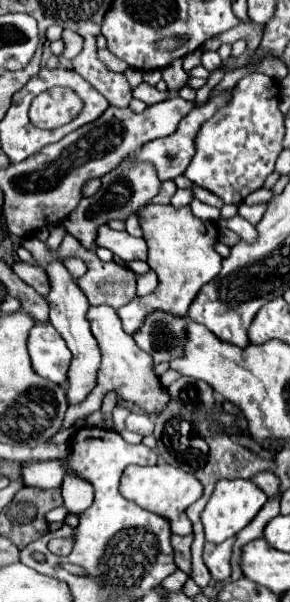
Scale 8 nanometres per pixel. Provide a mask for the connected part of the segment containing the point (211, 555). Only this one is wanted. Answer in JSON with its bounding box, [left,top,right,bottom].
[204,537,236,581]

